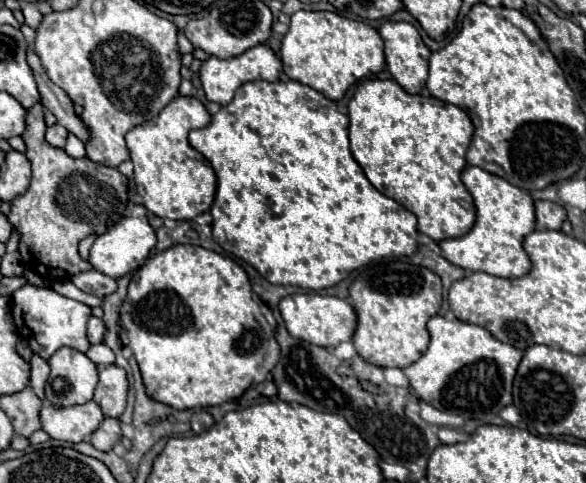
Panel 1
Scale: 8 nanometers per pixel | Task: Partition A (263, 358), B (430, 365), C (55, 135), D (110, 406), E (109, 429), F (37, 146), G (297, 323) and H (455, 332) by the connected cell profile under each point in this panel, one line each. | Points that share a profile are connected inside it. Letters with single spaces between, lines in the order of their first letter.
A
B H
C
D
E
F
G

